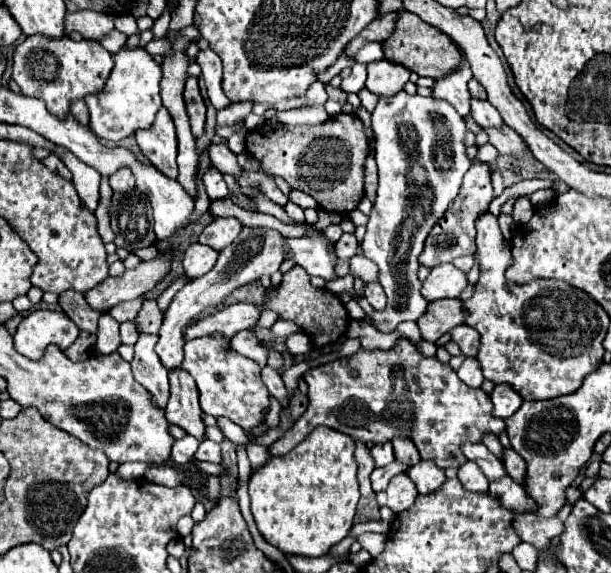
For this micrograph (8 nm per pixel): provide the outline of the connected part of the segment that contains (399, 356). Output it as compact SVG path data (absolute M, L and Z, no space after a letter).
M399 340L393 350L375 350L365 352L363 348L343 360L335 360L303 374L303 380L309 386L309 406L303 416L277 440L269 446L269 456L277 458L293 450L301 440L305 440L317 426L329 426L337 432L343 432L355 440L363 440L365 444L393 440L393 436L407 436L415 442L421 460L433 460L439 468L459 468L465 464L465 456L461 454L461 442L481 442L483 434L493 432L499 434L505 430L505 422L501 418L493 418L493 404L489 402L489 394L481 388L465 386L459 376L449 368L449 364L441 364L437 358L425 358L417 352L417 348L409 340Z

